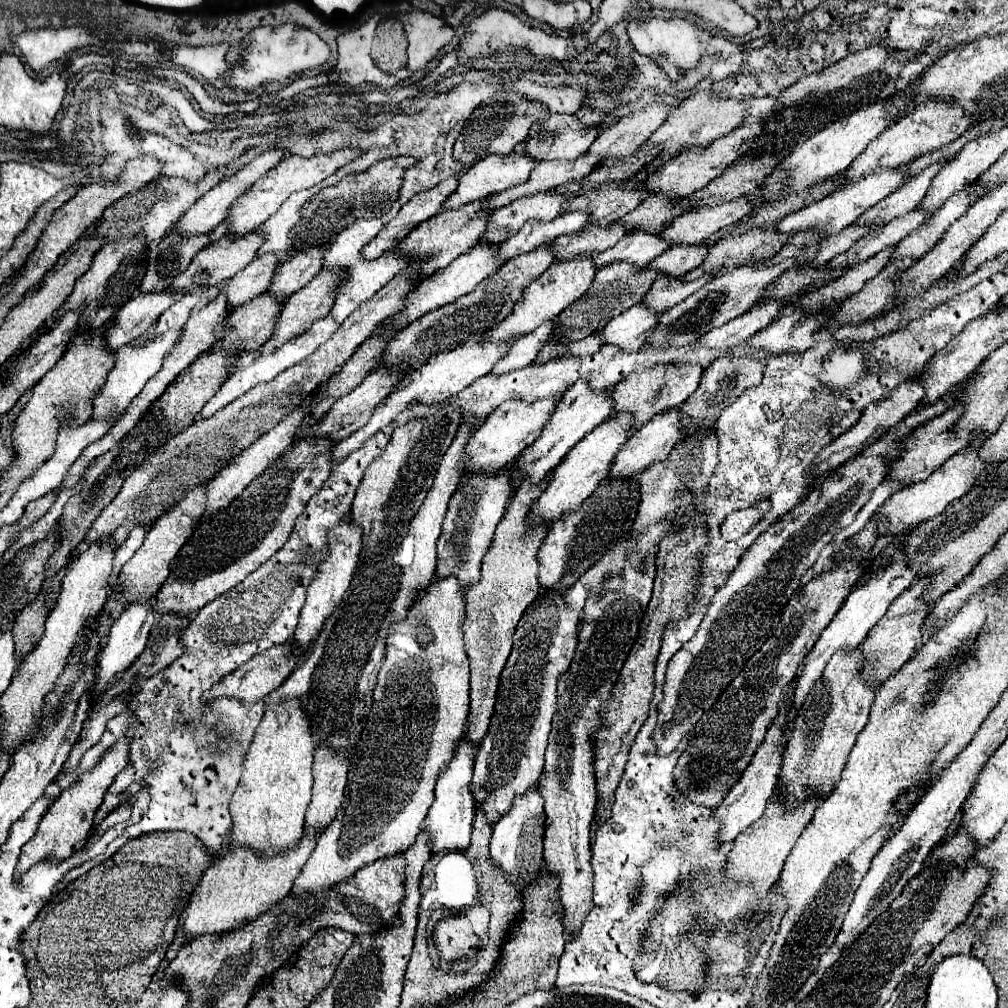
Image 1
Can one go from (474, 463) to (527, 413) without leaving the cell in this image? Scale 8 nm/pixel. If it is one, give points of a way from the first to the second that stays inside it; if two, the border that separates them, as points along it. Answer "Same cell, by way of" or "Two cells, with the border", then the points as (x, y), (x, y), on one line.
Same cell, by way of (495, 456)

